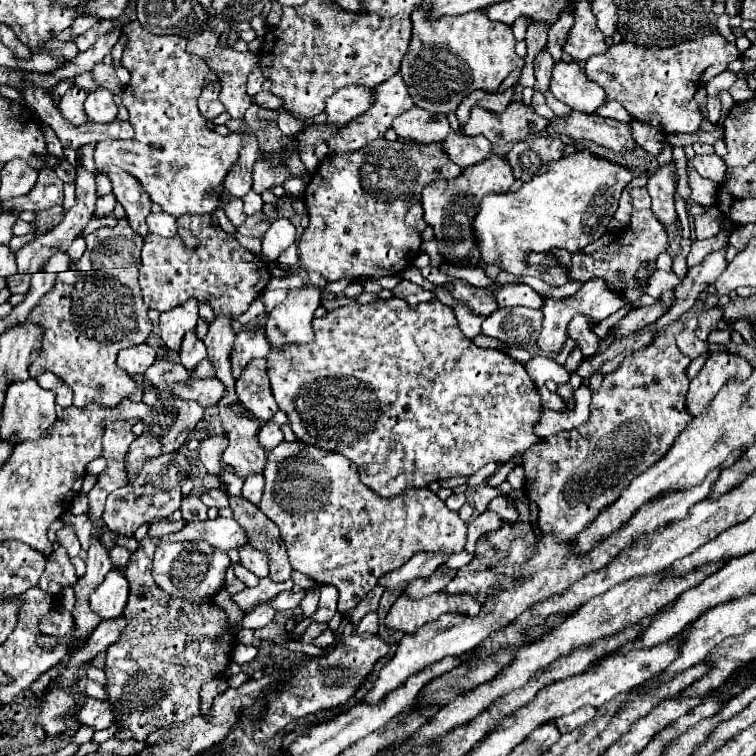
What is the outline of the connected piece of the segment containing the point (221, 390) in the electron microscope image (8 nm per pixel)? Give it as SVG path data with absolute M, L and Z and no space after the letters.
M218 378L190 380L188 384L174 386L174 394L180 396L182 400L196 400L200 406L208 408L208 406L218 404L218 398L222 398L222 394L226 394L226 386L222 386L222 382L218 382Z

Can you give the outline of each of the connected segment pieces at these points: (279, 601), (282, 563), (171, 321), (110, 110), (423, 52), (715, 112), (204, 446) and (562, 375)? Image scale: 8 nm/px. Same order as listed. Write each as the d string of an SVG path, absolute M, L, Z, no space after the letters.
M301 590L296 594L291 591L284 591L268 601L267 604L277 612L292 610L299 605L300 601L305 596L305 592L305 590Z
M230 496L230 508L234 512L234 520L248 534L248 542L264 552L270 560L270 574L268 578L274 582L286 582L292 574L292 566L286 554L286 546L278 534L278 528L272 520L268 520L260 508L240 496Z
M190 298L190 302L184 302L178 308L160 314L158 326L164 346L170 350L180 350L184 334L196 328L196 320L198 320L198 302L194 302L194 298Z
M106 88L88 94L84 110L86 110L90 122L104 122L104 124L112 122L116 118L116 112L118 112L114 98L112 98L112 92Z
M418 4L412 12L412 26L412 42L400 74L420 108L446 114L456 110L470 92L480 88L494 92L512 70L522 68L522 58L514 52L512 26L486 18L484 10L454 16L454 24L450 24L446 16L432 18L428 8Z
M708 96L708 120L716 124L720 120L720 116L722 116L722 104L720 104L720 100Z
M206 432L204 438L200 440L198 456L210 474L218 474L222 468L226 468L226 464L222 462L222 450L226 446L228 446L226 440L214 440L214 436L210 432Z
M541 356L533 357L525 365L525 368L537 388L543 387L548 380L560 384L566 383L570 379L570 374L564 366L558 365L552 359Z

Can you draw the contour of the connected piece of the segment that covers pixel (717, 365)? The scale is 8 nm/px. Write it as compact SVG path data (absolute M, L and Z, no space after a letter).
M726 350L712 352L700 374L690 382L690 390L686 394L686 408L690 410L690 416L702 414L702 410L706 410L706 406L714 400L714 394L718 394L730 378L742 380L750 378L750 374L752 368L742 356Z

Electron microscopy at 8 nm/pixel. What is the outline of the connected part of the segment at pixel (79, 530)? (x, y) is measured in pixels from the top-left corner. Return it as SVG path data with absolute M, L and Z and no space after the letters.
M66 512L66 514L62 516L62 520L64 520L64 524L70 526L70 528L76 532L76 536L80 538L82 550L88 550L88 546L90 546L90 532L92 532L92 524L90 524L88 516L86 516L86 514L74 516L72 512Z

